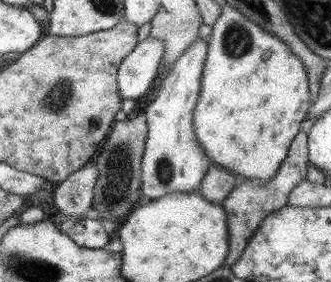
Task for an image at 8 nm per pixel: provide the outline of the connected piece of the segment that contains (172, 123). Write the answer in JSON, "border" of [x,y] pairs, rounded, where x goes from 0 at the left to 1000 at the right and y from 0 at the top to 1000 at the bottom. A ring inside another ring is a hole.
{"border":[[[604,128],[529,216],[486,284],[468,351],[435,387],[447,475],[429,560],[426,670],[438,699],[480,706],[544,677],[577,684],[604,667],[610,635],[637,585],[589,479],[583,397],[607,316],[607,277],[628,152]]]}

